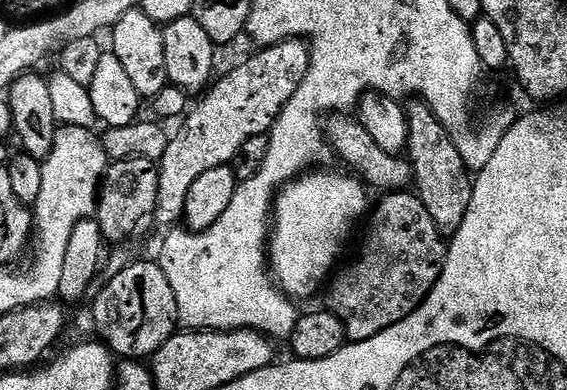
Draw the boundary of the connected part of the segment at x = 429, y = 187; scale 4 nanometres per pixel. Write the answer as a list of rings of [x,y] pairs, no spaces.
[[[414,97],[405,104],[405,109],[408,123],[405,154],[409,158],[410,168],[414,170],[413,186],[418,200],[424,205],[424,209],[428,209],[432,221],[436,221],[443,236],[453,237],[460,225],[464,225],[464,213],[468,213],[474,192],[474,179],[450,139],[450,134],[446,132],[436,113],[432,113],[430,106]]]

